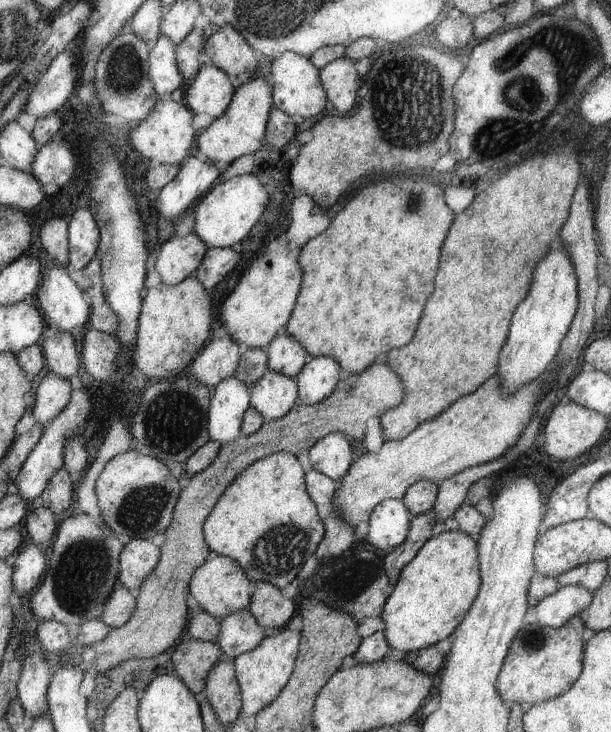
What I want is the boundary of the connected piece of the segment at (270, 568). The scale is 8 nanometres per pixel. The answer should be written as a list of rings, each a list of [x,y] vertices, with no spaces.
[[[280,451],[257,460],[235,478],[207,516],[203,532],[213,554],[238,562],[254,582],[264,581],[281,590],[318,550],[324,538],[324,524],[308,494],[297,456]]]

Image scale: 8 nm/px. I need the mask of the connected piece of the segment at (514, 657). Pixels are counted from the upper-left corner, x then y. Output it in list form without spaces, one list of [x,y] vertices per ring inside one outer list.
[[[579,615],[561,627],[525,624],[515,636],[499,674],[498,691],[503,699],[508,704],[516,702],[527,707],[555,699],[571,689],[583,672],[582,648],[586,647],[580,638],[582,630],[584,620]]]

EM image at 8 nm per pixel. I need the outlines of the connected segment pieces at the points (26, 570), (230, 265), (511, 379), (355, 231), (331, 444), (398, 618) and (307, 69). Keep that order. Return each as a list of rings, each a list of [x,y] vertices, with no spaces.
[[[30,543],[22,546],[17,552],[15,568],[15,591],[20,598],[28,597],[28,594],[38,587],[42,574],[46,570],[46,558],[40,552],[40,546]]]
[[[210,247],[194,276],[208,292],[213,292],[215,286],[231,274],[240,260],[242,255],[231,247]]]
[[[554,250],[536,266],[532,292],[526,296],[524,304],[516,308],[512,336],[508,336],[508,344],[504,344],[504,356],[500,356],[497,376],[508,393],[515,393],[550,370],[562,350],[562,342],[575,320],[578,306],[578,276],[570,254],[564,250]]]
[[[394,176],[394,178],[386,178],[386,180],[377,180],[370,186],[362,188],[352,200],[348,200],[346,206],[334,216],[330,228],[326,232],[322,232],[320,236],[312,238],[300,251],[299,264],[304,264],[304,292],[300,292],[300,296],[298,296],[294,314],[286,326],[287,334],[299,340],[300,344],[311,353],[313,358],[334,358],[339,363],[343,375],[362,374],[372,363],[378,360],[380,355],[387,355],[393,348],[400,348],[408,344],[416,334],[416,326],[422,318],[422,312],[424,312],[424,306],[426,306],[428,298],[432,296],[434,276],[438,272],[438,262],[440,262],[440,250],[442,250],[444,238],[446,238],[455,217],[454,210],[445,201],[445,190],[444,181],[436,184],[431,181],[412,180],[412,178],[402,178],[400,180],[400,176]]]
[[[330,433],[311,448],[308,456],[314,469],[335,481],[342,480],[352,466],[352,448],[342,433]]]
[[[460,530],[437,531],[400,572],[383,608],[381,618],[385,622],[385,630],[363,638],[353,657],[359,663],[373,663],[382,660],[390,648],[409,653],[438,644],[446,636],[454,634],[456,627],[463,622],[478,599],[480,587],[482,573],[479,571],[476,542]]]
[[[330,45],[319,48],[310,58],[292,51],[288,51],[275,58],[272,62],[272,88],[274,89],[276,109],[283,110],[291,117],[303,120],[305,118],[314,118],[326,108],[326,93],[324,92],[322,77],[320,71],[327,64],[335,61],[337,58],[345,56],[347,47],[344,45]]]

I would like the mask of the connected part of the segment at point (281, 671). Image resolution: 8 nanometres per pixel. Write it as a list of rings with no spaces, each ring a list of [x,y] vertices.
[[[283,627],[276,637],[264,637],[264,640],[250,652],[238,655],[236,659],[236,672],[242,692],[242,711],[244,716],[256,716],[264,707],[279,698],[280,692],[290,682],[294,674],[298,644],[301,643],[302,634]]]

